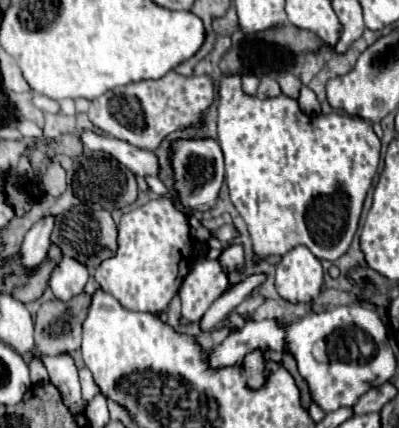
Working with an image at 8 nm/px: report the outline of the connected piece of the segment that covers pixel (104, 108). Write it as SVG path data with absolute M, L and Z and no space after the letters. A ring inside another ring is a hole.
M170 70L158 80L142 80L104 92L90 102L88 118L106 134L126 140L138 148L156 150L164 136L182 126L198 124L200 114L214 100L214 86L208 76L180 76Z

